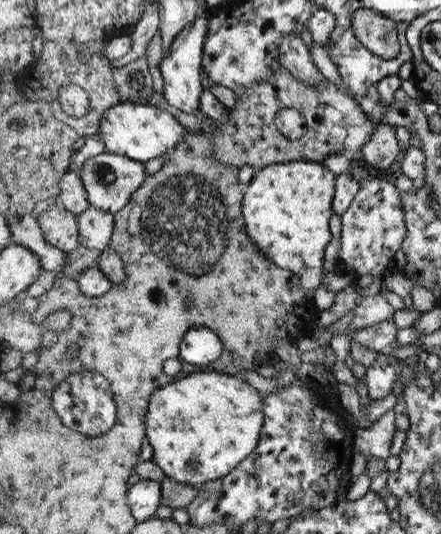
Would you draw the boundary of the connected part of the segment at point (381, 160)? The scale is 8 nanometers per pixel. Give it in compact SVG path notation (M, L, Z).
M382 122L382 125L374 131L374 137L370 137L370 141L366 141L366 145L362 147L362 157L366 163L378 169L388 168L398 159L401 149L393 127Z

